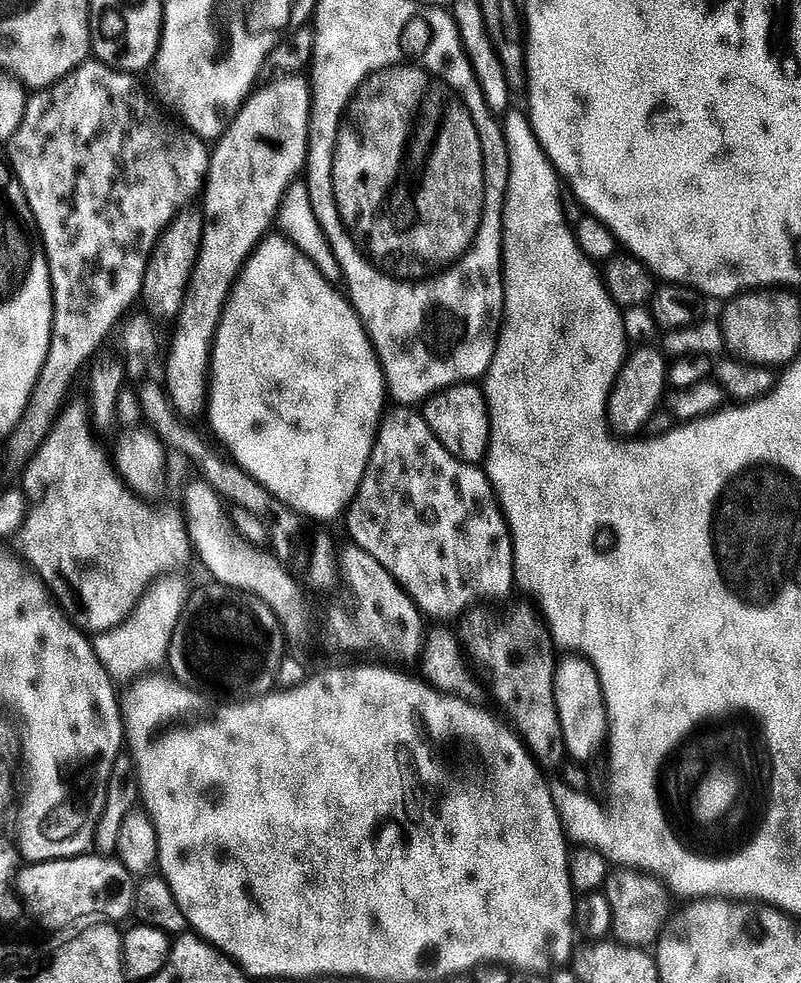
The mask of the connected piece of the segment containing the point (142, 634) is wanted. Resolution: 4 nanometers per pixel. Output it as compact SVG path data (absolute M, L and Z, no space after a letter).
M165 573L144 592L138 606L118 627L101 632L93 639L93 648L113 683L123 686L165 667L174 630L181 620L192 593L192 586L181 573Z

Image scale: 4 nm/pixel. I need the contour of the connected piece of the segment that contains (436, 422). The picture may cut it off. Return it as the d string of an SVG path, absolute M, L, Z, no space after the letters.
M469 382L447 388L445 392L431 396L426 401L422 408L422 415L424 421L430 426L430 430L434 430L438 442L442 442L442 446L446 446L446 450L450 450L450 454L454 454L454 458L458 458L467 464L479 465L487 457L488 439L492 433L492 420L488 416L488 399L484 396L483 387Z

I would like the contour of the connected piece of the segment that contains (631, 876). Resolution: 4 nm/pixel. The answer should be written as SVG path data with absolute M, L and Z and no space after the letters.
M617 867L609 875L606 895L612 911L612 932L615 939L622 944L631 944L634 948L655 945L674 912L674 896L664 881L657 880L655 876L638 868Z

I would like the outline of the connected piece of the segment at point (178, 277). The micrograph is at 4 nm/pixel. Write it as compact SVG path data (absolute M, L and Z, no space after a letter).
M185 206L181 208L176 217L169 222L156 249L146 266L146 278L144 279L143 299L149 300L162 315L175 318L180 312L180 303L184 301L184 295L188 289L188 283L192 277L192 271L196 265L196 259L200 253L200 243L204 237L204 214L199 207Z

